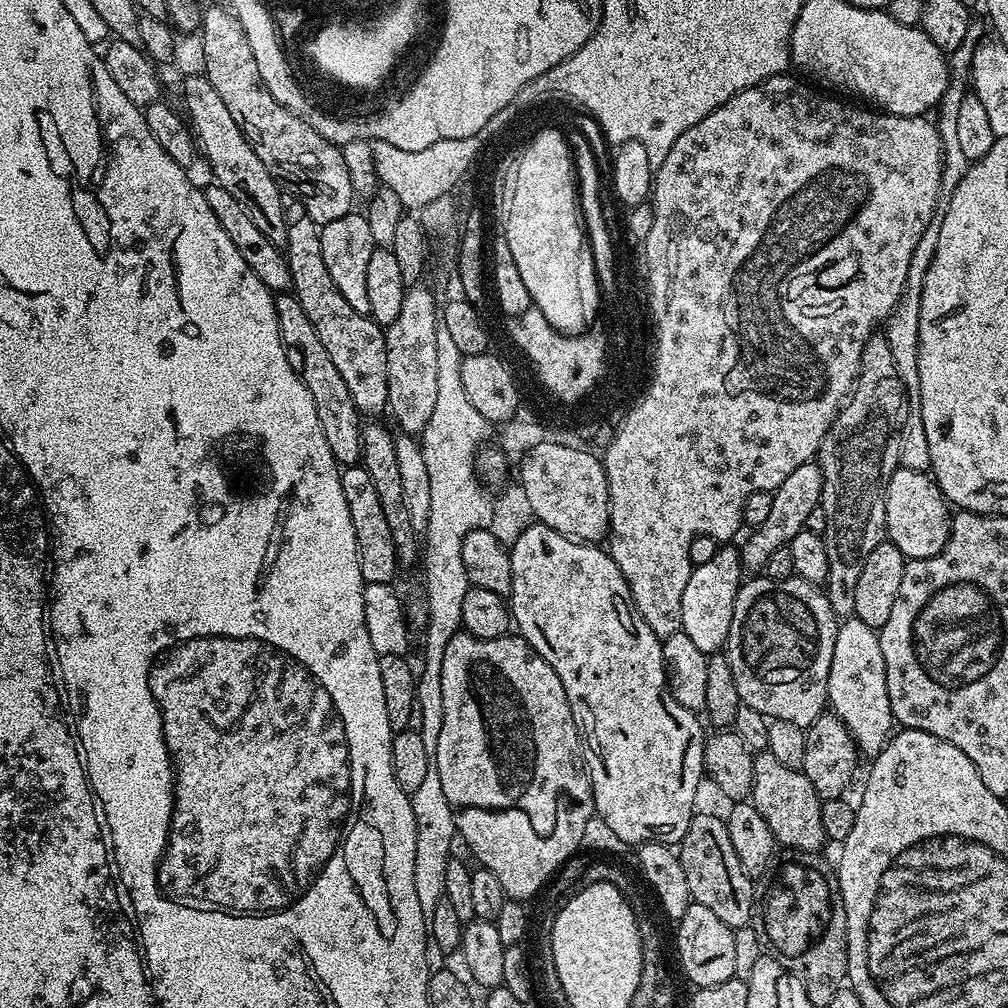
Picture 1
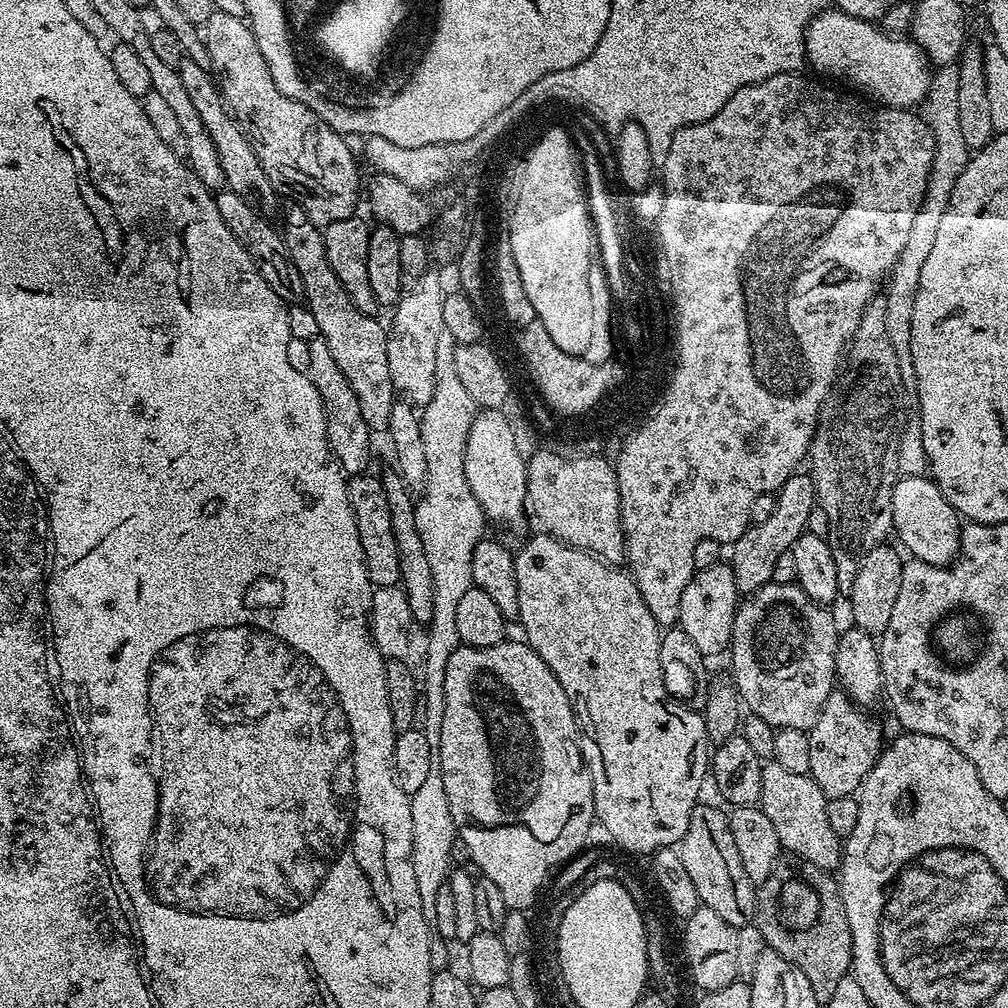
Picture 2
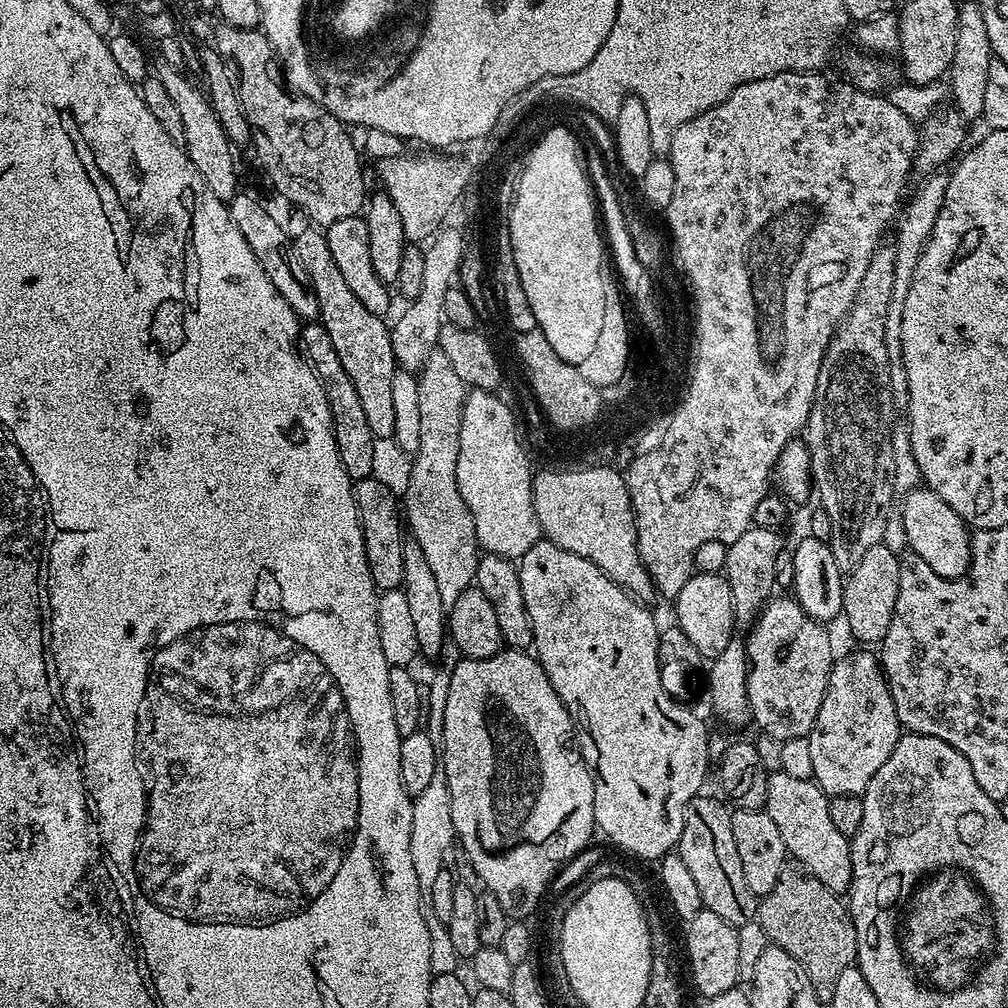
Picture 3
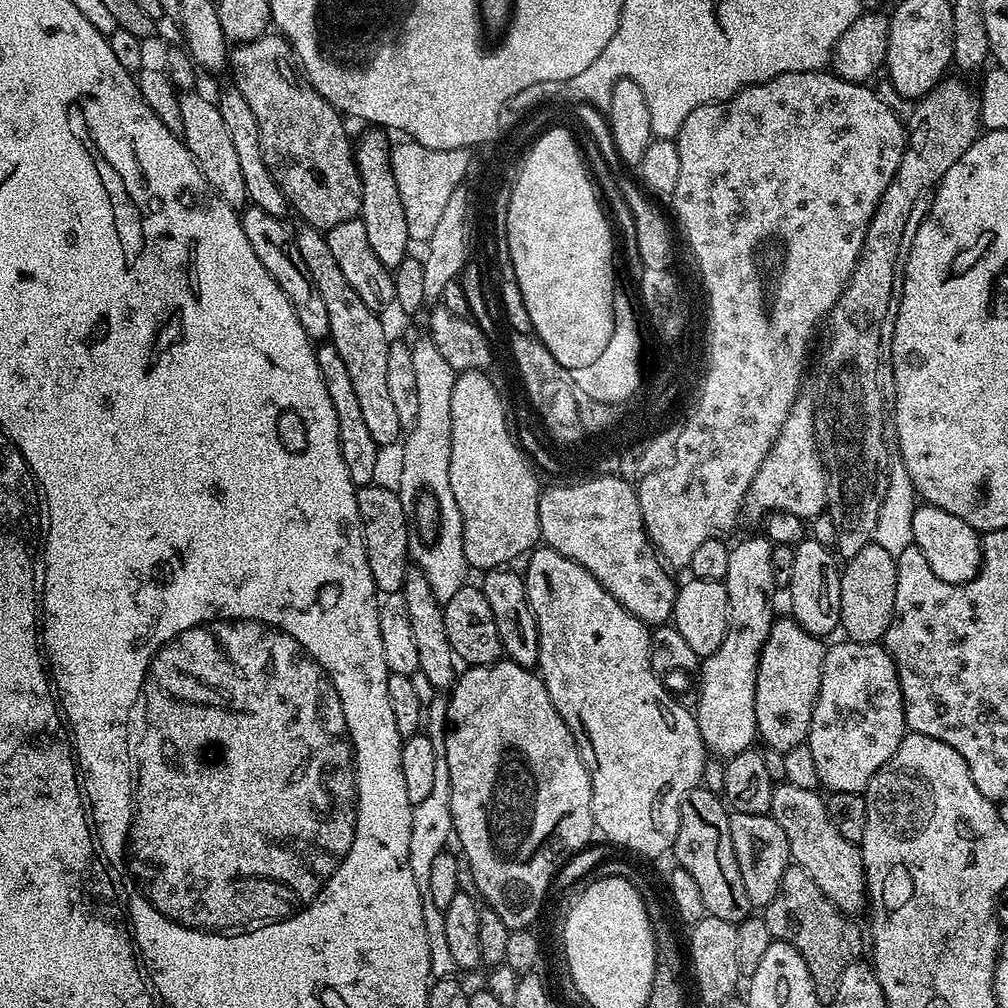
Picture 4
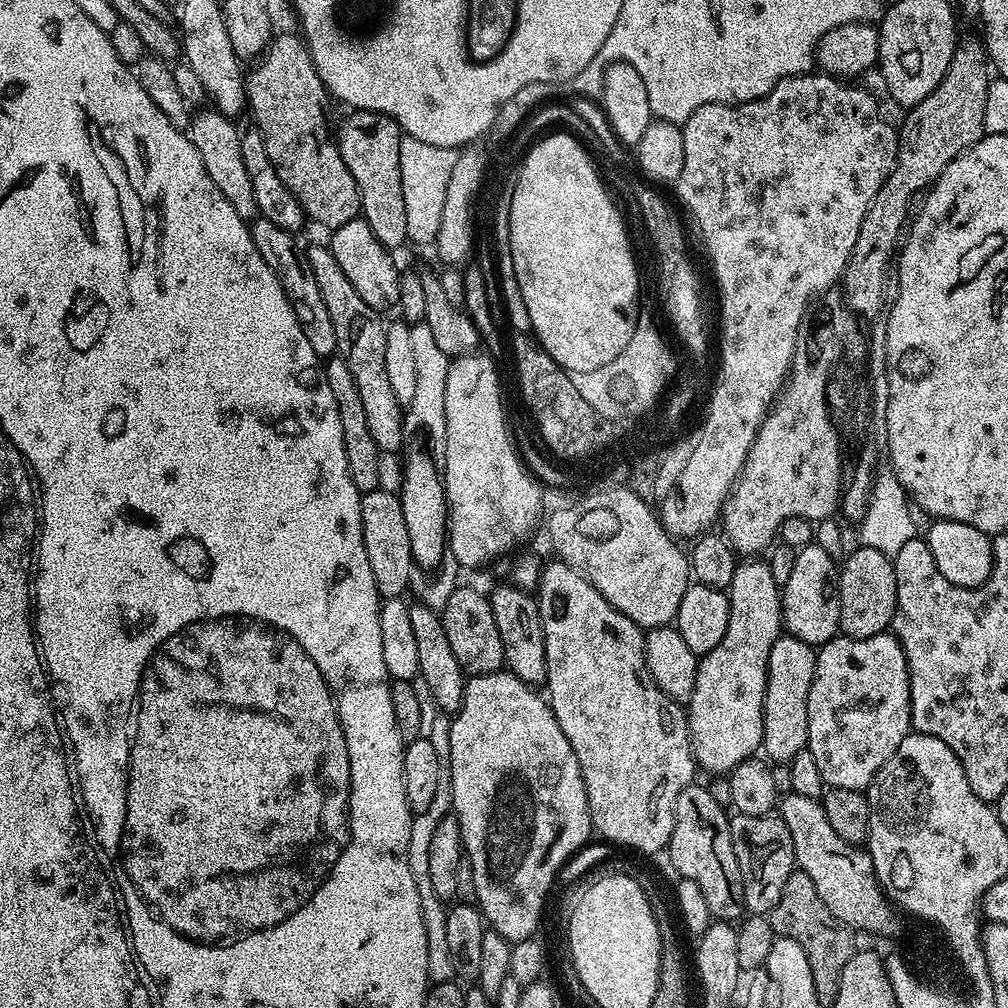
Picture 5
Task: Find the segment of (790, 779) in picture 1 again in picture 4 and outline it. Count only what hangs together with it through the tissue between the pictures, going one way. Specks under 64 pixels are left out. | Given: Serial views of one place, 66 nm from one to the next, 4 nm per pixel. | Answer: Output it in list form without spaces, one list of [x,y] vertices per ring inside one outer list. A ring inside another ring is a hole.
[[[780,782],[772,790],[771,815],[782,826],[788,839],[788,855],[795,867],[806,870],[810,878],[826,894],[828,901],[845,914],[853,914],[865,907],[866,889],[864,886],[864,863],[857,845],[846,842],[838,830],[834,830],[834,822],[830,822],[830,814],[824,805],[825,797],[819,791],[802,790],[802,786],[794,786]]]

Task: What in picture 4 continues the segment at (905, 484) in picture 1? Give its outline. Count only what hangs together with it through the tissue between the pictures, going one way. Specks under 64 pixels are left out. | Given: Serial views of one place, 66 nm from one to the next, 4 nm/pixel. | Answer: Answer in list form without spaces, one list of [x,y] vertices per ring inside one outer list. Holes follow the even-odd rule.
[[[921,503],[912,515],[912,543],[922,550],[926,562],[930,562],[930,570],[942,578],[942,582],[965,584],[980,573],[980,563],[984,555],[980,549],[981,533],[971,528],[962,518],[954,518],[954,514],[946,514],[933,504]]]

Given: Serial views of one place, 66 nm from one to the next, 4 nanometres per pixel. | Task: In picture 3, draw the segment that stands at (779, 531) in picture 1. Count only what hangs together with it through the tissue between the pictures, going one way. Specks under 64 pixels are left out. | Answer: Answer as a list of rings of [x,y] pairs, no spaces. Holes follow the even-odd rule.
[[[753,526],[746,530],[746,534],[742,534],[742,538],[738,538],[738,542],[728,545],[726,575],[730,586],[732,613],[737,625],[751,625],[766,601],[773,595],[776,588],[776,559],[785,547],[780,534],[775,528]]]

